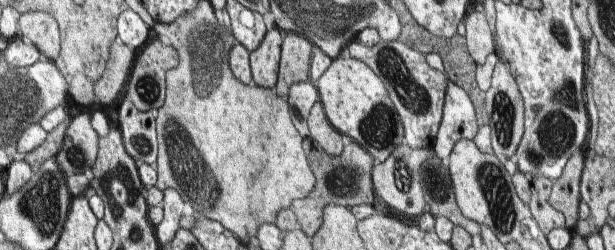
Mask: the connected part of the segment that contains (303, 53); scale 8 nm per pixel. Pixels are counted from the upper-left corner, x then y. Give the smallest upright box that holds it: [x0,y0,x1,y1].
[275,34,313,99]

